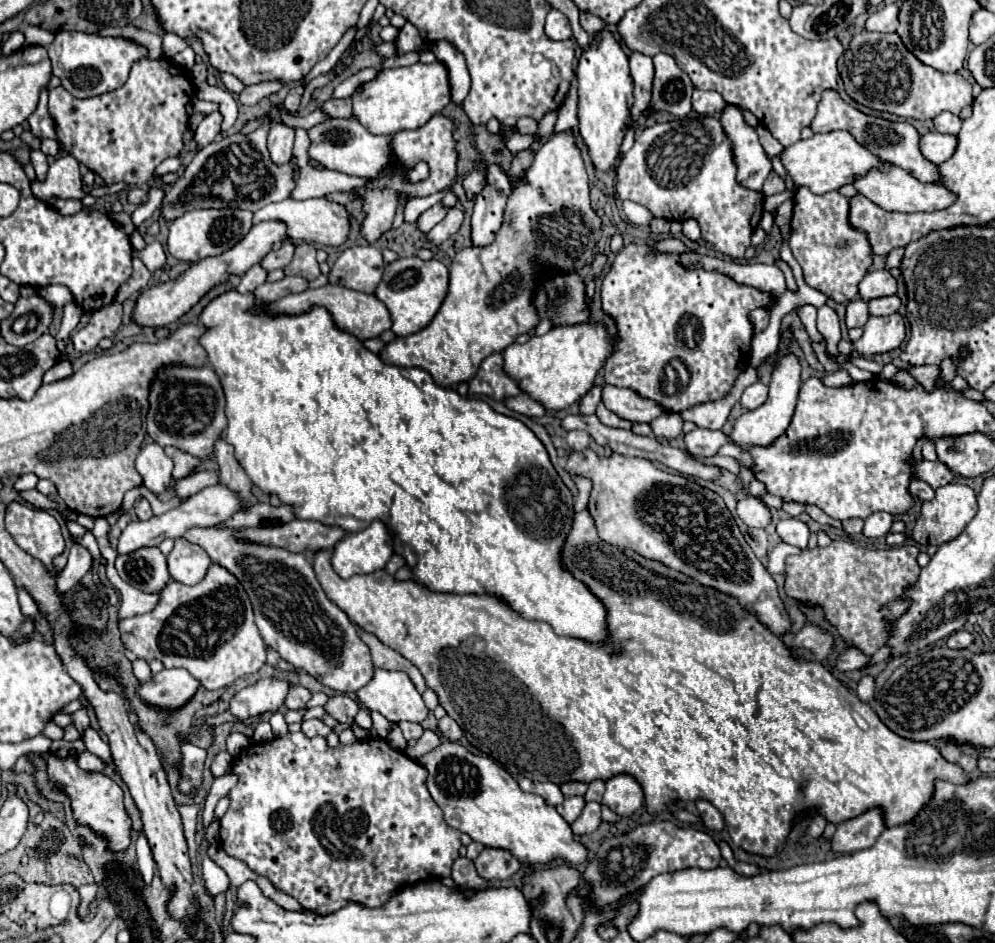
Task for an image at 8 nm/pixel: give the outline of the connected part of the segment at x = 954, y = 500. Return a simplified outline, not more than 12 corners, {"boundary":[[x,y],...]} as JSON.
{"boundary":[[969,486],[937,488],[923,502],[911,538],[917,544],[955,540],[977,512]]}

